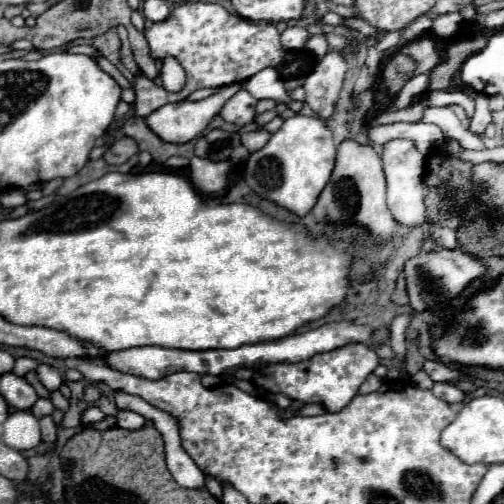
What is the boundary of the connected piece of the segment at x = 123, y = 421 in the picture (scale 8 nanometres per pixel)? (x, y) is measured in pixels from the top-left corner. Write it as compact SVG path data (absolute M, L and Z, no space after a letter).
M118 411L116 415L116 425L124 429L138 429L142 427L142 423L144 423L144 417L134 411Z

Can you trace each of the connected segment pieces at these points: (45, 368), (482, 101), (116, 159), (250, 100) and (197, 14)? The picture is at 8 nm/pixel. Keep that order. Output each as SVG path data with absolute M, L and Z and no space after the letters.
M38 365L36 375L40 379L40 383L48 389L48 391L58 391L62 385L62 377L58 373L58 369L50 367L50 365Z
M478 93L478 97L476 97L476 113L474 113L474 117L472 117L472 121L470 121L470 131L472 133L476 133L476 135L484 135L484 131L486 131L486 127L490 125L490 109L488 109L488 95L484 95L484 93Z
M120 137L120 139L116 139L112 145L110 145L110 151L106 151L106 155L104 155L104 159L108 161L108 163L112 163L112 165L118 165L118 163L124 163L124 161L128 161L132 155L136 155L138 153L138 145L136 145L136 141L132 139L132 137Z
M240 89L224 103L224 107L220 109L220 117L228 123L236 123L238 127L242 127L254 121L254 107L256 107L256 99L246 89Z
M182 3L170 13L166 21L154 23L152 27L144 29L144 37L148 39L154 59L164 59L166 55L172 55L182 63L182 67L186 69L186 85L178 93L168 93L166 89L156 87L154 81L138 77L134 85L134 109L140 117L150 115L166 103L184 101L196 89L242 83L268 65L280 67L284 77L304 75L312 69L312 61L306 53L292 53L282 49L280 35L272 23L246 21L216 3Z

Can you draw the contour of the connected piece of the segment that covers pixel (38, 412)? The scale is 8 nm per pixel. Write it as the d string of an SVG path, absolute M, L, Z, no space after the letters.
M38 399L30 411L32 411L32 415L34 415L36 419L42 419L42 417L46 417L46 415L52 415L54 405L52 405L50 399Z

